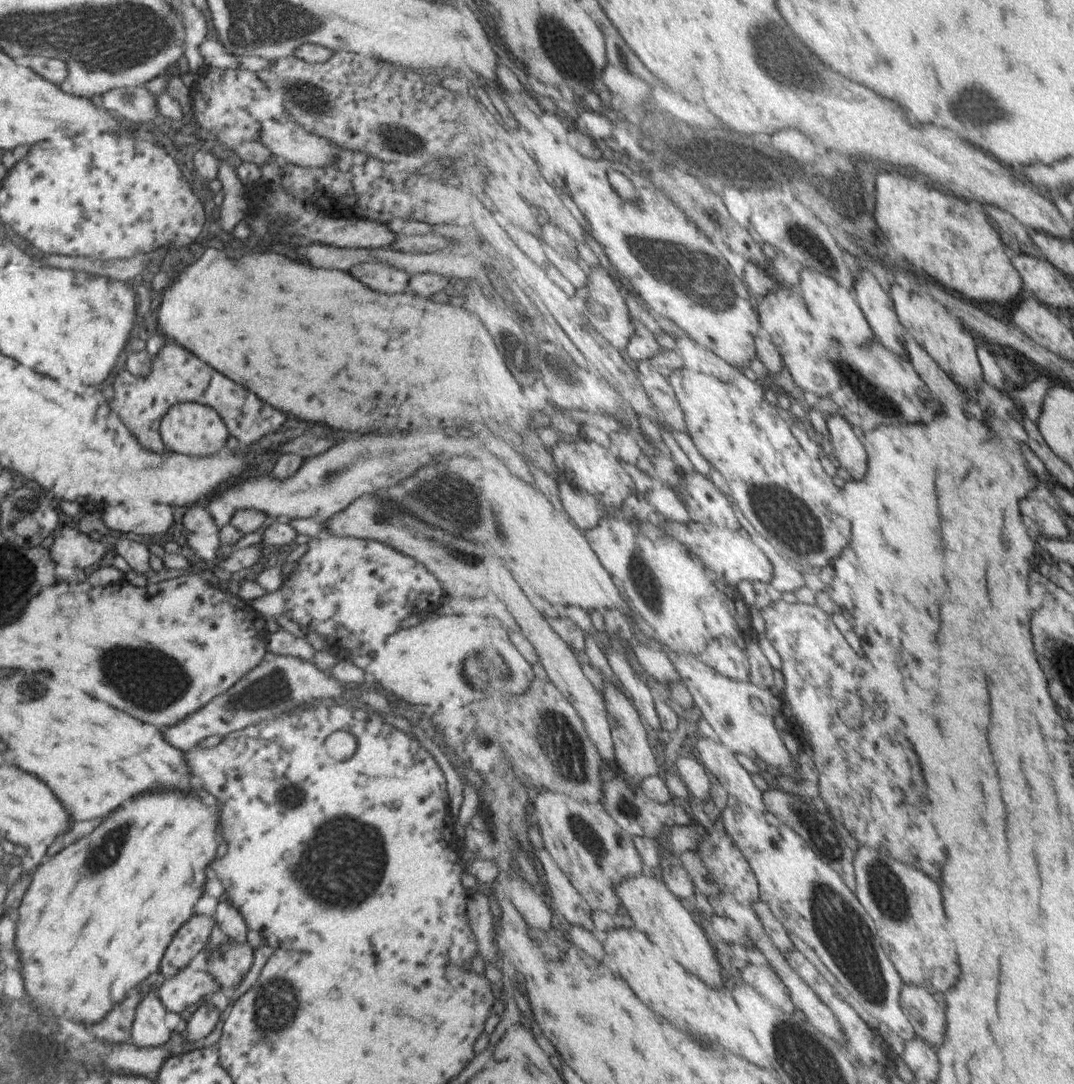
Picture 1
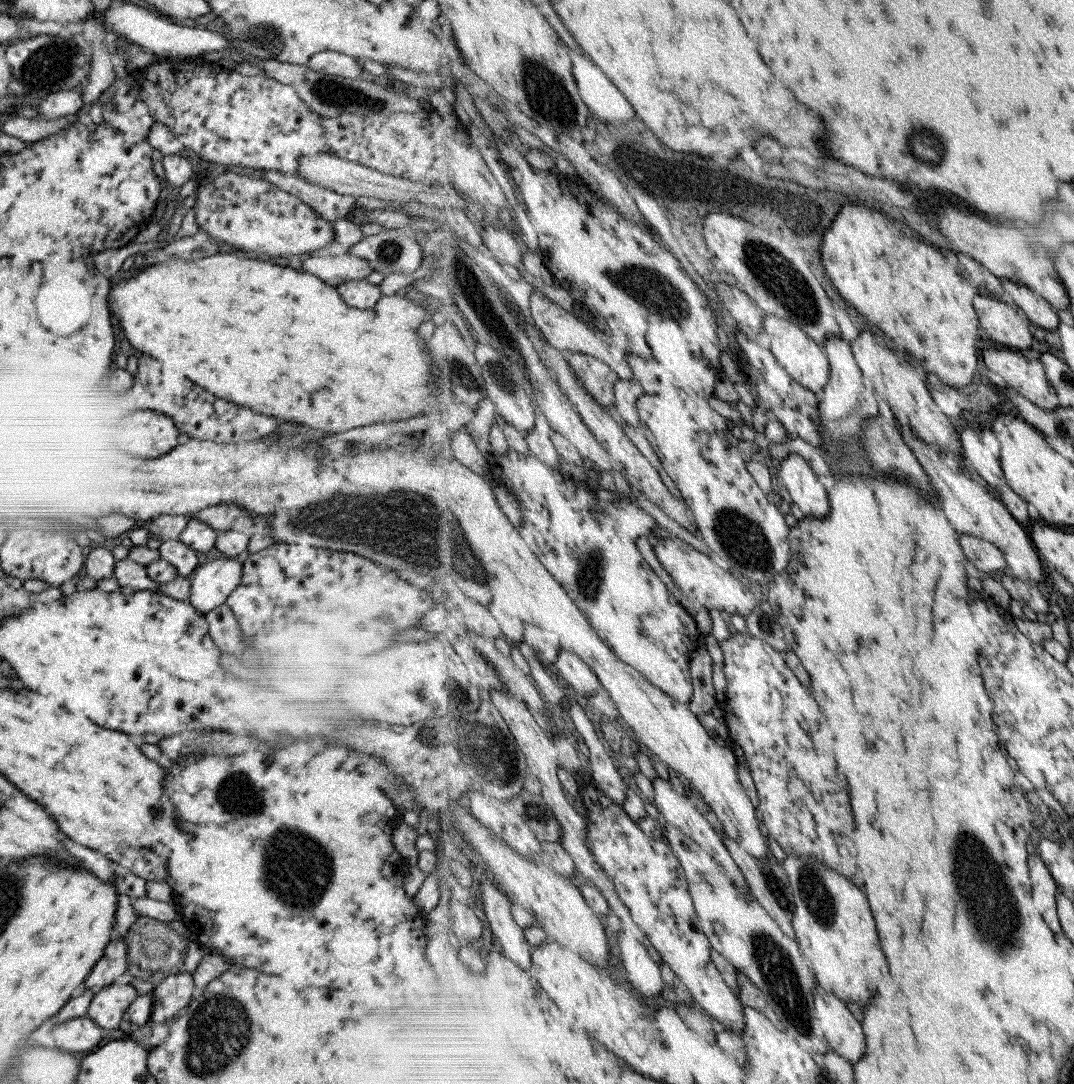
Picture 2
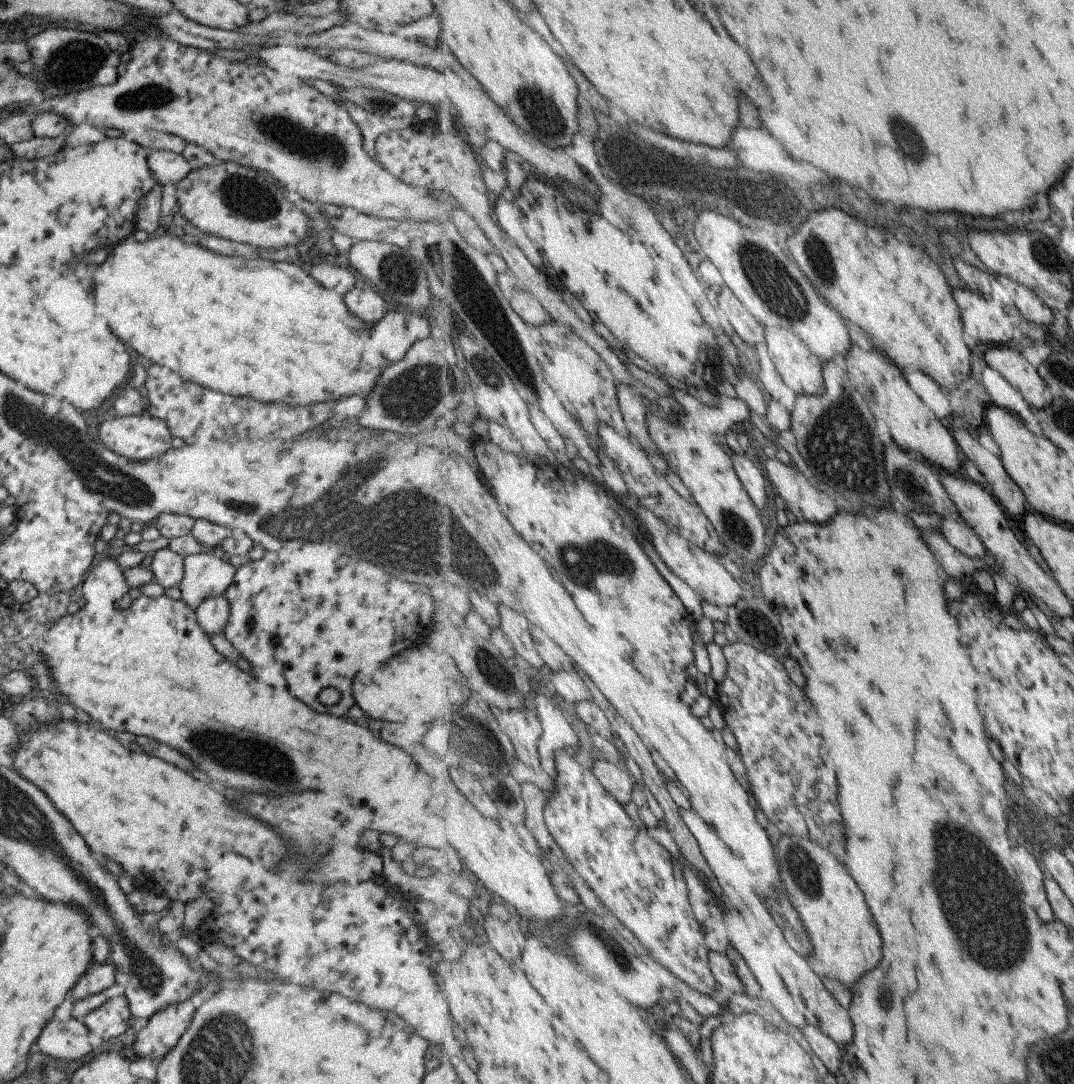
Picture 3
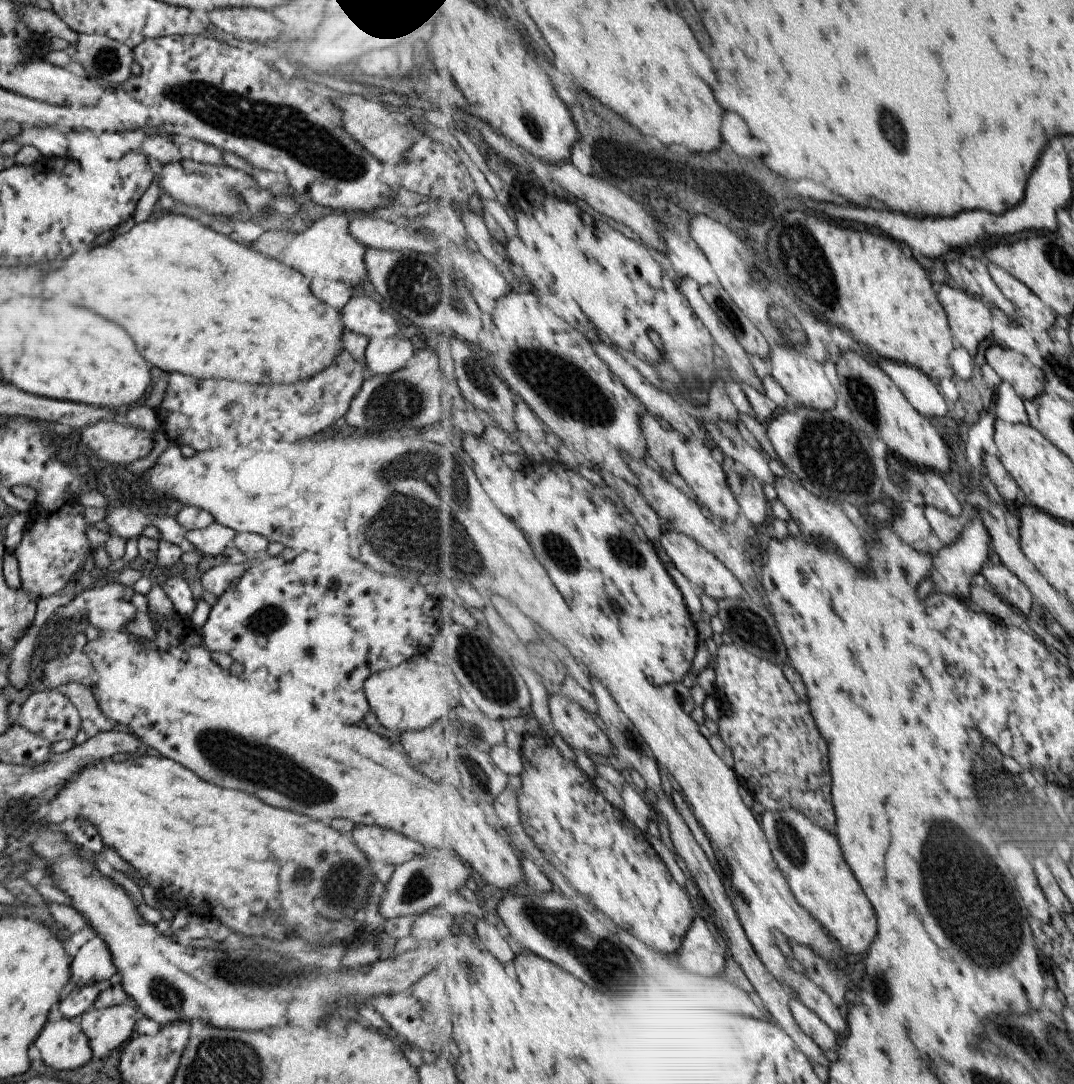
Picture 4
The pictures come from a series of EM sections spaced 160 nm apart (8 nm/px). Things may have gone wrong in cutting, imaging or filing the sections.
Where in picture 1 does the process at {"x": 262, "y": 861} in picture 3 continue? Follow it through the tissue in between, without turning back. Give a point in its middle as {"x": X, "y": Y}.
{"x": 93, "y": 760}

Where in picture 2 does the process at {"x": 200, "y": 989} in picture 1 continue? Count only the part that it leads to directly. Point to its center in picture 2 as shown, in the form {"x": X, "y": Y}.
{"x": 108, "y": 1009}

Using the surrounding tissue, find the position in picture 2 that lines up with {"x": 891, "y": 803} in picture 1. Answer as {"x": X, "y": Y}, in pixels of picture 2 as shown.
{"x": 837, "y": 840}

